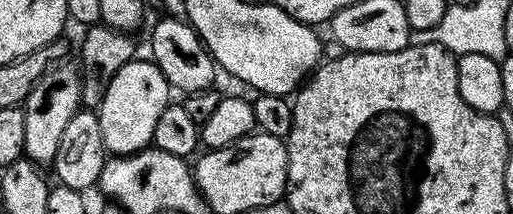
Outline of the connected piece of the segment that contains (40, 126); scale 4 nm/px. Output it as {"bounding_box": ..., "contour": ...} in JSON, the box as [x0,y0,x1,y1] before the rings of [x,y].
{"bounding_box":[23,62,82,168],"contour":[[[64,62],[43,75],[33,85],[23,105],[25,125],[24,152],[25,157],[42,168],[49,167],[55,160],[62,134],[66,124],[73,118],[81,107],[82,79],[77,65]]]}

